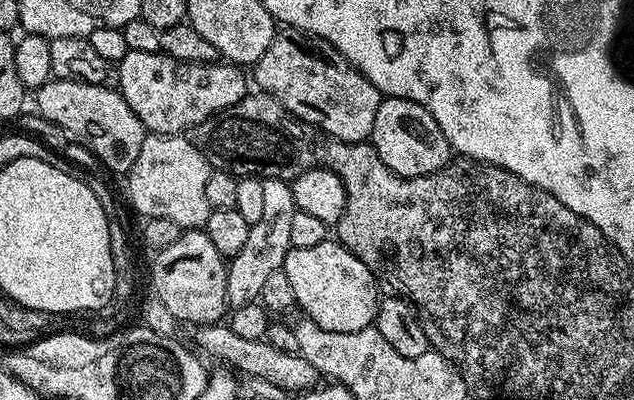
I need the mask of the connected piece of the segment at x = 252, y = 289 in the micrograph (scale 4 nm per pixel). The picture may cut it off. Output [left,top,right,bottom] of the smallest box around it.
[227,179,298,308]

